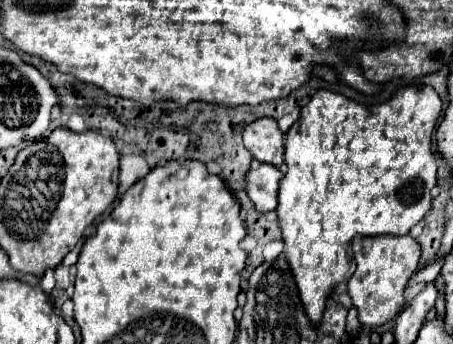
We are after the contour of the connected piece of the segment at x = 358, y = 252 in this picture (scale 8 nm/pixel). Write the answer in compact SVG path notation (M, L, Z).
M359 236L353 240L353 258L357 270L347 284L347 294L359 312L359 322L369 328L379 328L401 312L407 282L417 272L421 248L411 236Z

